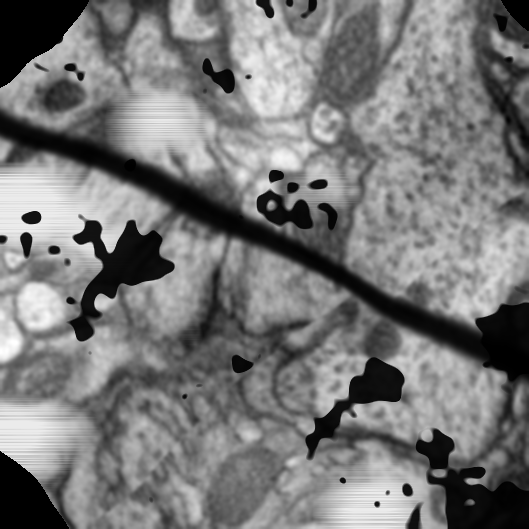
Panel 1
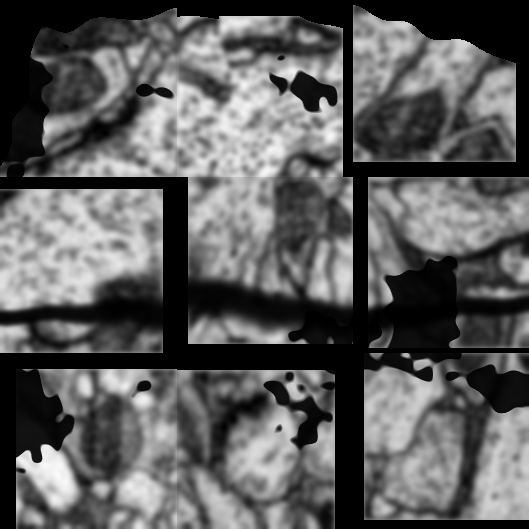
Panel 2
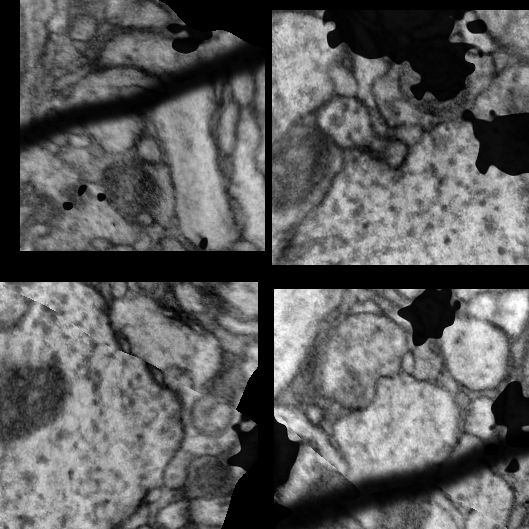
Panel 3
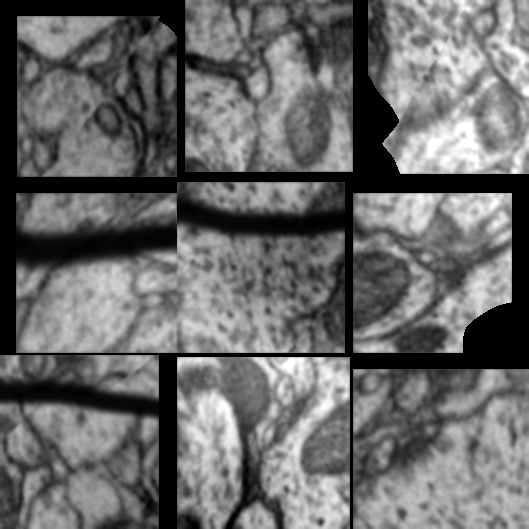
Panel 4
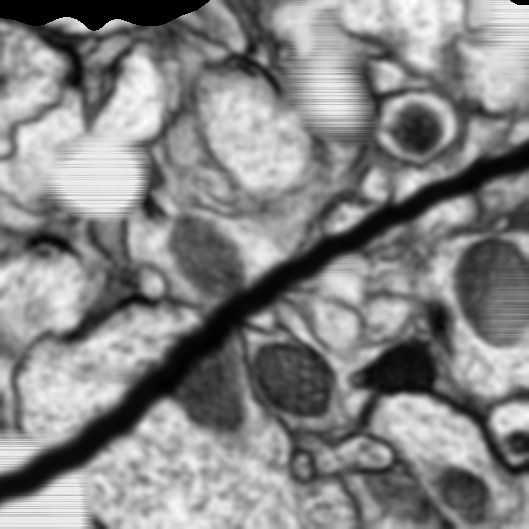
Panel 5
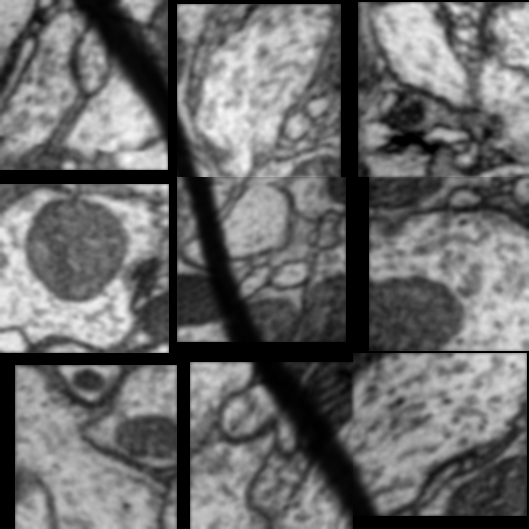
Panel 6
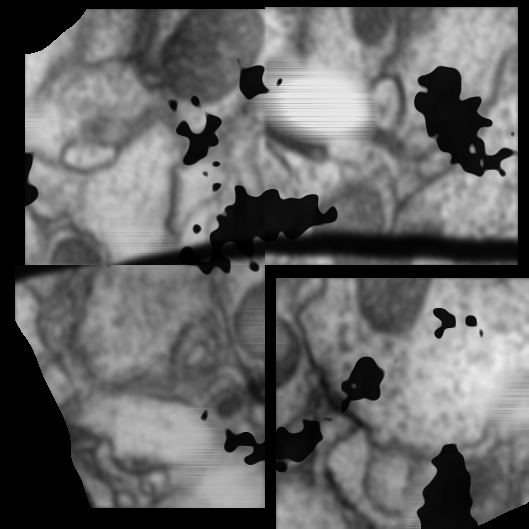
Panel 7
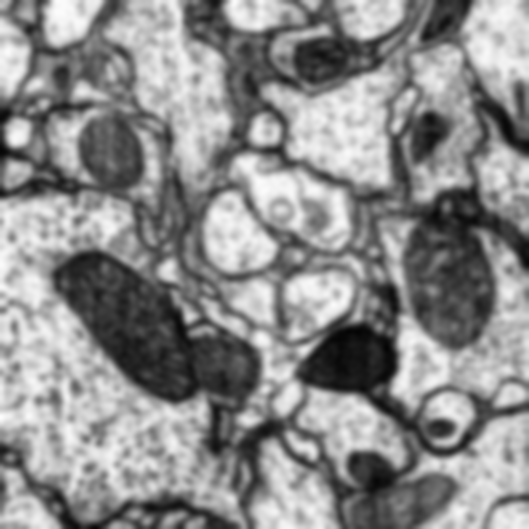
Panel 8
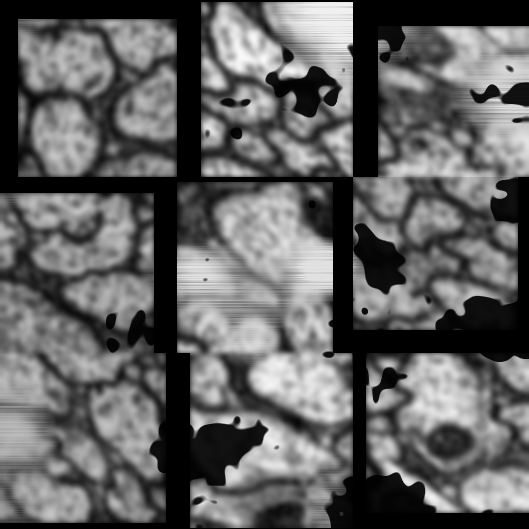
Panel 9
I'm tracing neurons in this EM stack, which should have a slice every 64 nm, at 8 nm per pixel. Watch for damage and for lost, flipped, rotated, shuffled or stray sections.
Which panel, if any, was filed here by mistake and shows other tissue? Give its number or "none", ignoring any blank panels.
9

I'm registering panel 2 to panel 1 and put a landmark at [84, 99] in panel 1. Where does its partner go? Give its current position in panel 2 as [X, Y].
[520, 336]

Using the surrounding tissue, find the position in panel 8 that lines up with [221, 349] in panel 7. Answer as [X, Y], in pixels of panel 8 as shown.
[108, 96]

